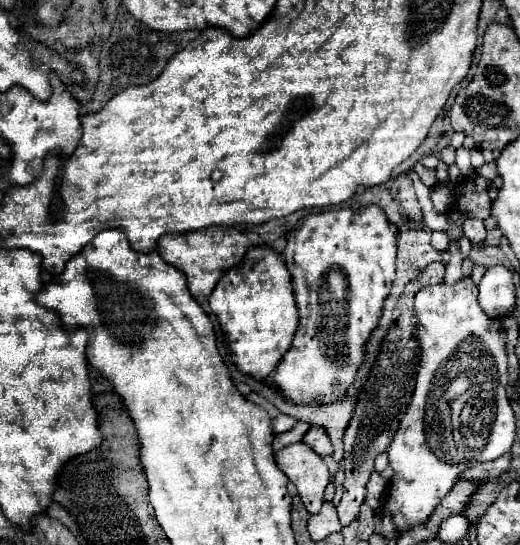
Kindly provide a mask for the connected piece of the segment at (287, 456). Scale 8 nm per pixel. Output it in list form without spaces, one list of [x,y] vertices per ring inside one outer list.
[[[298,442],[276,452],[276,464],[296,486],[304,508],[310,514],[318,514],[324,504],[324,490],[330,482],[330,472],[324,460],[306,444]]]

